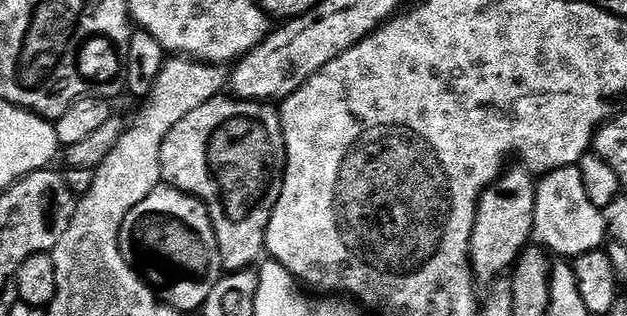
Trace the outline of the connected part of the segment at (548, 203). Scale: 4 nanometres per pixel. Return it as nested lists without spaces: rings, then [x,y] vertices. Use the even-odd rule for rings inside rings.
[[[578,167],[558,168],[557,170],[546,173],[546,175],[538,181],[535,189],[534,235],[538,237],[538,239],[540,236],[540,238],[544,240],[540,241],[542,241],[554,255],[556,252],[559,258],[574,258],[586,252],[598,252],[604,247],[603,239],[606,241],[609,236],[607,217],[604,209],[595,206],[589,198],[589,194],[586,193],[585,182],[579,173]]]

